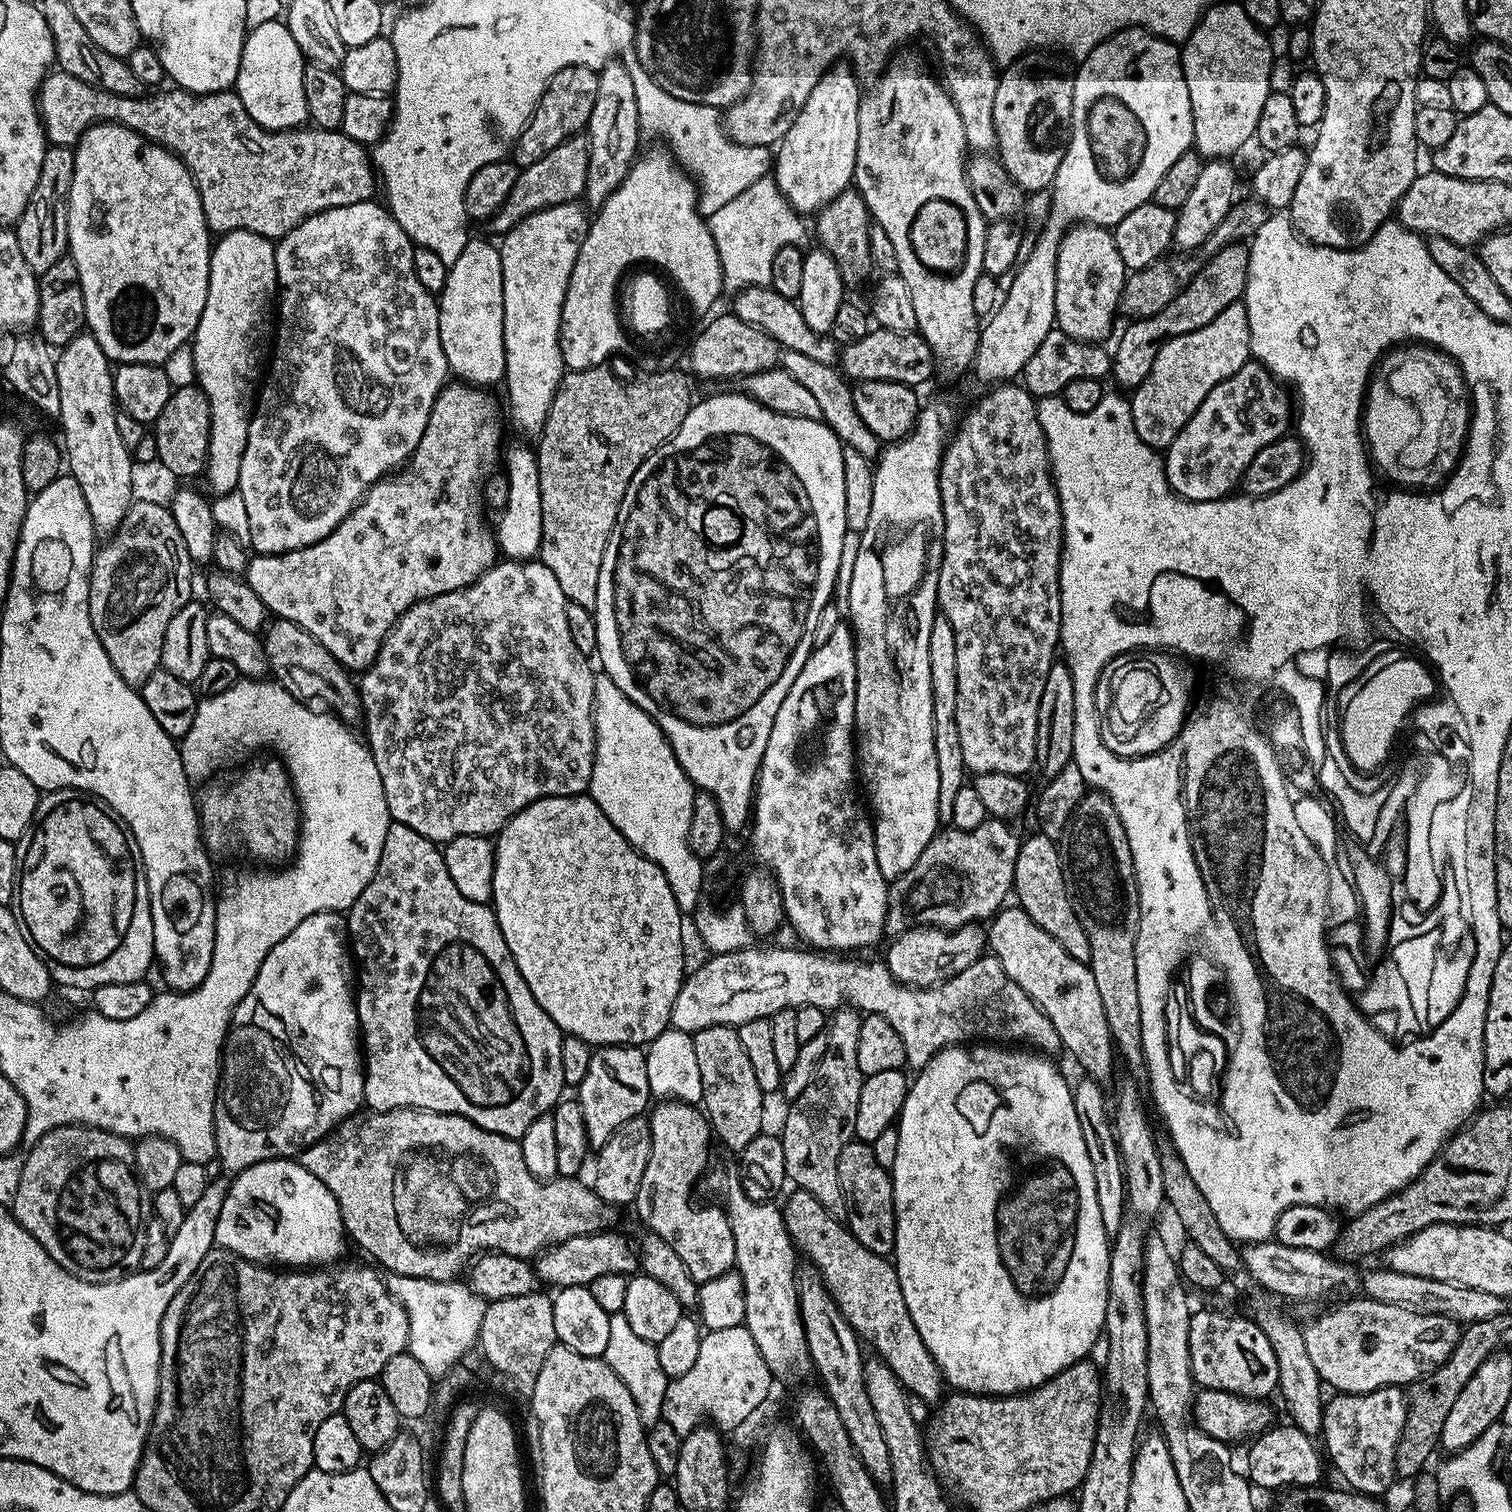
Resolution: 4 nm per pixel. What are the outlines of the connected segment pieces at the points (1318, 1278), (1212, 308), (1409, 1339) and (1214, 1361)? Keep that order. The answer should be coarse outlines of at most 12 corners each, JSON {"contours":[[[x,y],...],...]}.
{"contours":[[[1272,1238],[1242,1255],[1261,1289],[1290,1300],[1352,1280],[1347,1263]],[[1247,247],[1222,250],[1111,353],[1135,390],[1167,340],[1214,322],[1243,297]],[[1371,1298],[1303,1325],[1340,1394],[1411,1386],[1460,1341],[1453,1317]],[[1193,1311],[1192,1376],[1249,1398],[1277,1391],[1255,1319]]]}

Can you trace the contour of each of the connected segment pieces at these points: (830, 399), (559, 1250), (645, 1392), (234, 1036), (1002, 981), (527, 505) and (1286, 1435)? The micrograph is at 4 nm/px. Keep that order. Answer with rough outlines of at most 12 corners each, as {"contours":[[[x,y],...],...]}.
{"contours":[[[789,351],[778,364],[814,394],[841,444],[870,461],[882,442],[833,365]],[[613,1230],[575,1236],[535,1257],[553,1289],[632,1274],[638,1252]],[[610,1315],[602,1359],[622,1378],[645,1429],[661,1423],[670,1378],[656,1345]],[[347,919],[266,954],[224,1041],[216,1155],[292,1158],[355,1117]],[[749,946],[685,977],[670,1026],[841,1003],[907,1067],[969,1042],[1061,1051],[991,954],[931,988],[887,963]],[[507,449],[508,501],[494,523],[499,551],[531,560],[542,538],[536,452]],[[1293,1423],[1248,1446],[1246,1476],[1258,1487],[1321,1483],[1325,1457]]]}

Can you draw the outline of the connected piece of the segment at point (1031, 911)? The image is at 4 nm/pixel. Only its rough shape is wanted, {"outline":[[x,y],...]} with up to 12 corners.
{"outline":[[1053,837],[1025,839],[1014,866],[1019,907],[1070,958],[1090,938]]}

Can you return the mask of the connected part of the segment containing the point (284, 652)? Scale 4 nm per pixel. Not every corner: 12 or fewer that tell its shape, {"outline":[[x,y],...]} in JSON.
{"outline":[[302,626],[263,629],[271,675],[345,722],[361,719],[357,681]]}

